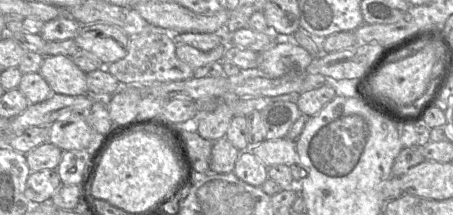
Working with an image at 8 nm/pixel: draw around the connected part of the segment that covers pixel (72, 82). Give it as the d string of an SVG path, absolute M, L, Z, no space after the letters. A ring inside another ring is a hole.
M65 55L45 57L38 73L45 79L53 93L88 95L86 74Z

